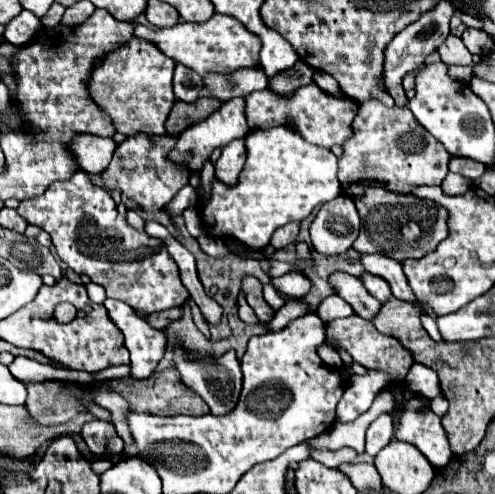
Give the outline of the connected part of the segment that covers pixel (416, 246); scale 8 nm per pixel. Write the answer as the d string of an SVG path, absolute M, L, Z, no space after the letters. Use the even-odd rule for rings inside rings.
M366 188L366 194L362 198L356 198L354 202L362 218L360 234L352 244L358 254L386 254L388 258L394 258L398 262L404 262L406 258L424 258L424 254L436 250L436 246L448 236L448 210L432 200L422 200L412 194L394 194L384 188Z

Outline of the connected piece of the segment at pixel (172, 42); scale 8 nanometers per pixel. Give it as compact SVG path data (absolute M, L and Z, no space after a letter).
M214 14L210 20L202 24L190 24L190 22L180 22L178 26L172 28L162 28L162 30L150 30L146 26L136 24L138 38L152 42L158 50L162 50L168 58L174 62L180 62L192 70L196 70L200 76L206 76L210 72L216 74L232 74L238 68L260 68L260 48L262 42L256 34L250 34L250 30L244 28L236 18L232 16L222 16Z

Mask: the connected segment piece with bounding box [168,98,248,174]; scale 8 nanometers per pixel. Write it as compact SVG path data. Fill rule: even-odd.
M232 98L232 100L226 100L214 114L210 114L210 118L184 130L184 134L180 134L176 140L176 146L168 152L168 158L172 158L176 166L188 166L188 172L196 174L210 160L210 154L216 148L224 148L232 140L244 138L246 134L248 134L248 124L244 118L244 98Z

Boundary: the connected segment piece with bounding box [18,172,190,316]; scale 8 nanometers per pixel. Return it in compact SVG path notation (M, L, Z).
M76 172L70 180L52 182L44 194L22 200L18 214L50 234L52 244L76 274L88 274L92 282L106 287L108 298L130 304L140 316L182 306L190 294L180 282L178 266L168 254L164 242L148 236L128 224L118 214L112 196L90 182L86 172Z

